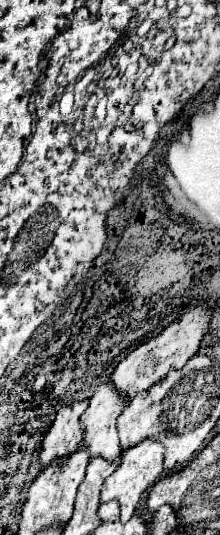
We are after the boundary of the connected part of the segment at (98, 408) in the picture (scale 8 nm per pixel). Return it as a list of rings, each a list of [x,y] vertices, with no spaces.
[[[111,381],[99,385],[89,399],[89,409],[81,415],[79,423],[83,427],[83,441],[79,447],[89,451],[89,457],[103,457],[107,461],[115,461],[121,455],[119,437],[115,429],[115,419],[121,415],[127,405],[111,387]]]

